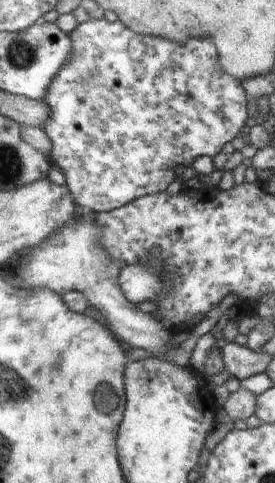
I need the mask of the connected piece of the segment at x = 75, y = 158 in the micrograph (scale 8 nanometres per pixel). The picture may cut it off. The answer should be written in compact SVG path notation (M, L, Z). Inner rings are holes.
M90 18L86 22L78 23L73 31L67 33L71 40L71 55L68 55L67 63L59 70L55 79L51 80L46 94L42 101L50 110L48 118L41 126L42 130L48 135L51 144L51 162L66 177L66 186L73 194L75 203L81 211L90 213L101 213L123 207L132 202L135 198L146 195L165 192L166 188L176 181L174 173L192 165L198 156L210 156L213 158L224 148L224 144L240 136L240 132L248 120L249 99L242 83L223 71L218 60L217 48L214 48L212 40L208 38L186 39L182 44L162 37L156 38L150 35L139 35L130 30L120 20L114 22L105 18Z

